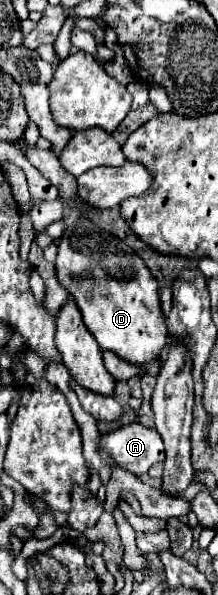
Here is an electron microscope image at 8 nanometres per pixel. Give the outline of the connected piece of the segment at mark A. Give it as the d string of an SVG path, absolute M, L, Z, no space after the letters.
M139 423L123 425L101 435L99 455L107 463L113 459L119 467L131 471L133 475L143 475L151 465L165 461L161 435Z

